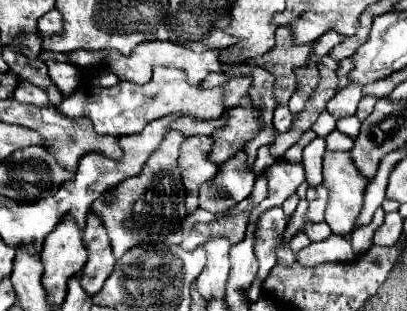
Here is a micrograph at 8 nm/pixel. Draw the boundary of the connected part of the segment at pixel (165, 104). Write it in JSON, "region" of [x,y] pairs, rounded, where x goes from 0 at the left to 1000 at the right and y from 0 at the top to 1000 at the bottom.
{"region":[[[383,212],[373,257],[359,270],[324,270],[324,264],[290,264],[275,283],[246,283],[226,277],[211,283],[211,296],[187,289],[172,309],[157,309],[152,328],[138,341],[143,360],[157,373],[216,373],[231,392],[236,424],[275,431],[275,437],[310,437],[349,424],[354,405],[383,379],[398,379],[423,360],[452,360],[462,373],[482,379],[531,379],[545,373],[555,354],[550,341],[550,283],[516,283],[496,289],[491,277],[472,277],[457,257],[457,238],[432,219],[413,212]]]}

